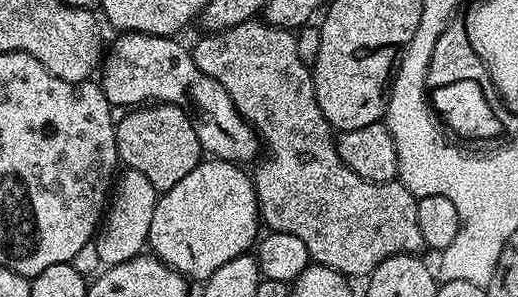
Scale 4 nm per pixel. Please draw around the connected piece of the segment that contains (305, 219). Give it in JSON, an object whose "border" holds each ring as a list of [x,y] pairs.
{"border":[[[262,18],[246,20],[220,32],[203,34],[193,44],[191,56],[197,62],[197,70],[209,74],[225,86],[229,98],[233,98],[233,106],[237,106],[239,113],[259,133],[265,155],[254,165],[255,197],[259,203],[259,219],[270,231],[288,232],[301,238],[314,263],[337,270],[348,278],[370,276],[373,269],[381,266],[381,262],[390,256],[424,251],[414,194],[398,182],[369,182],[353,174],[353,170],[341,162],[335,149],[333,129],[325,114],[321,114],[321,106],[317,102],[312,69],[297,55],[297,42],[292,29],[278,28]]]}

